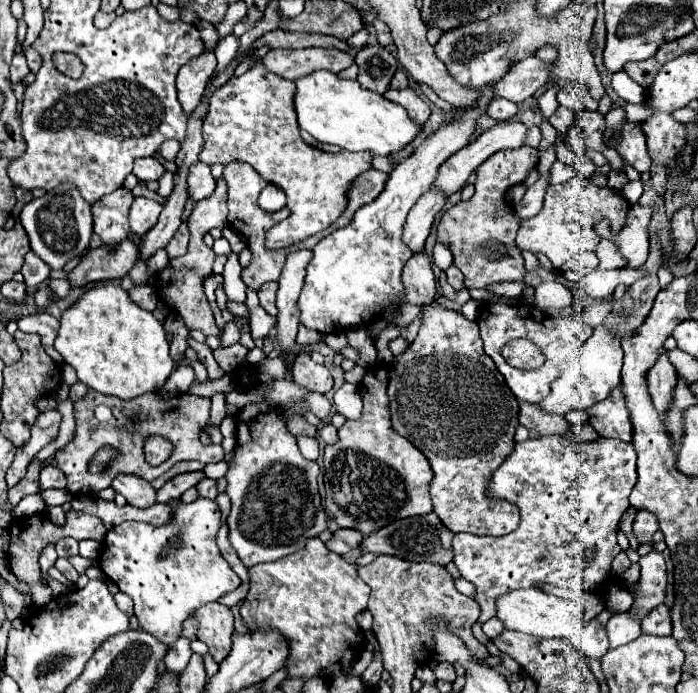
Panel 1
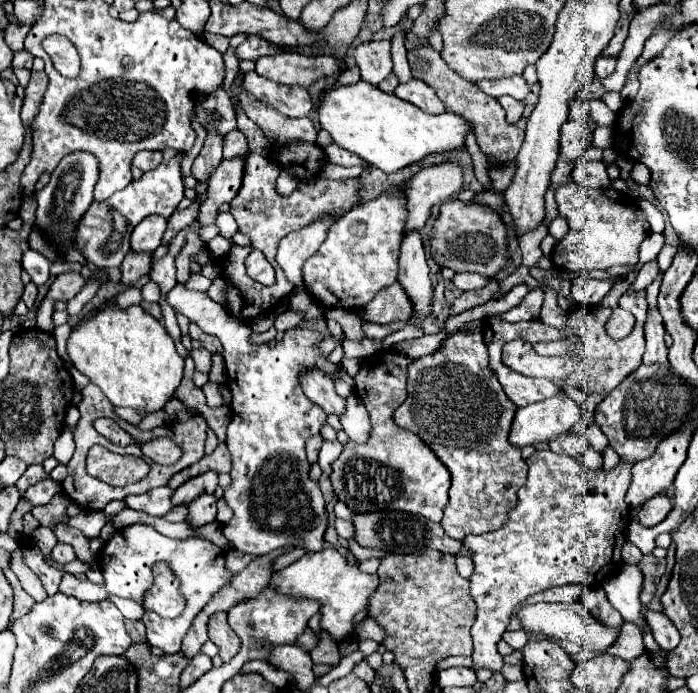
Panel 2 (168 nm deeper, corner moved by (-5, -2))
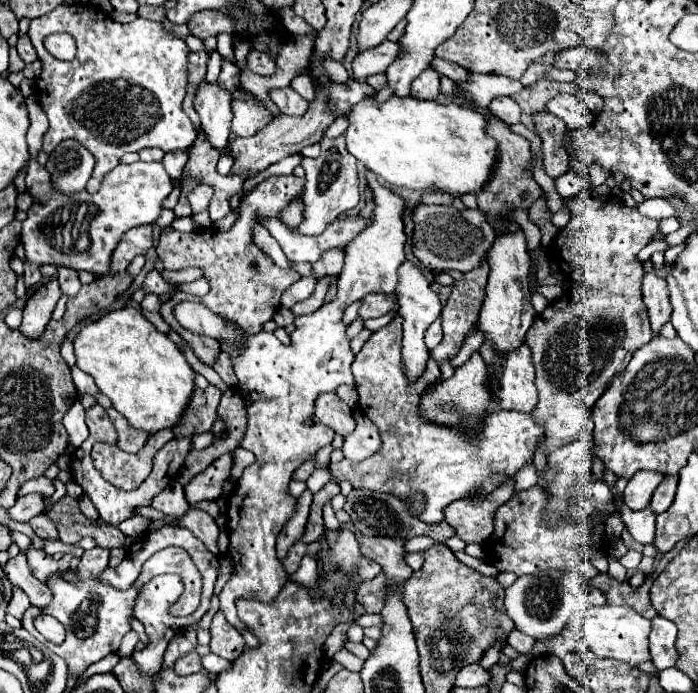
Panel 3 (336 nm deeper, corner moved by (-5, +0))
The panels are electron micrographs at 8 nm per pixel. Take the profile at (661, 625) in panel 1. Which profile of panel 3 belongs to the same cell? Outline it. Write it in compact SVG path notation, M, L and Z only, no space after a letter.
M654 616L652 618L652 632L650 632L650 656L652 662L658 670L670 668L676 664L676 648L674 648L674 640L676 640L676 626L662 618L662 616Z

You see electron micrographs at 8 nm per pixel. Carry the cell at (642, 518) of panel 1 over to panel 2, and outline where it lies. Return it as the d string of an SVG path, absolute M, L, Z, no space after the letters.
M662 492L642 504L642 508L638 510L638 520L644 526L656 526L658 522L662 522L668 516L670 510L672 510L672 500L668 494Z

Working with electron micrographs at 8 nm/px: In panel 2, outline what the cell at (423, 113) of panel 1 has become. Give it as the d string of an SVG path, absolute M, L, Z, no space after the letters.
M412 78L410 82L406 84L400 84L394 94L406 102L412 102L414 106L422 108L424 112L430 112L430 114L440 114L444 112L444 104L440 102L440 98L436 96L436 92L422 80L418 78Z

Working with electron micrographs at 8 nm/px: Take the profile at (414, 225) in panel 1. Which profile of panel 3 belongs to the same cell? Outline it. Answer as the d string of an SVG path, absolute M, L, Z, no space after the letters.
M406 260L400 268L398 268L398 286L396 286L396 296L398 296L398 304L400 310L398 314L402 316L402 330L404 330L404 338L402 338L402 358L404 358L404 366L406 366L406 374L410 378L418 378L424 368L426 368L426 360L428 360L428 348L424 344L424 332L426 328L438 320L440 316L440 300L438 296L432 292L428 278L424 276L424 270L420 268L420 264Z

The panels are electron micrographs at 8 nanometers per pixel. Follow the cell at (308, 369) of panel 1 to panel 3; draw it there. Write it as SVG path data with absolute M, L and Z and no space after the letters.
M334 392L320 394L316 398L314 408L316 408L316 418L342 436L348 436L348 432L352 432L356 426L350 406L346 406Z

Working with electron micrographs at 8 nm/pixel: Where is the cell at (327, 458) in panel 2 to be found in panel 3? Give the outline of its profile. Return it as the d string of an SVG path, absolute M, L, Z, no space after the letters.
M318 468L312 472L312 476L306 480L306 484L312 492L318 492L328 480L330 480L330 468Z

